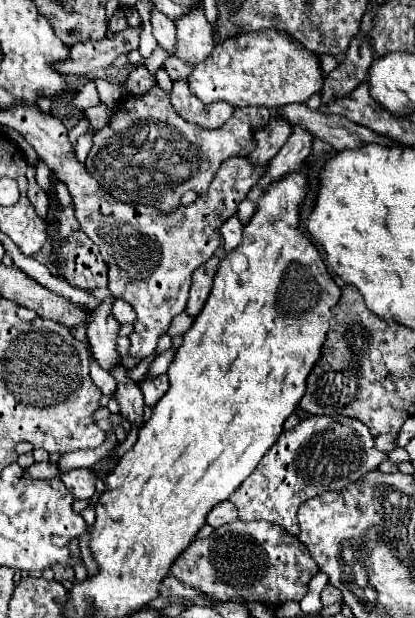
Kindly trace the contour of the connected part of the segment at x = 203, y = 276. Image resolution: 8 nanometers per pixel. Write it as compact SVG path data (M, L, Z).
M213 257L209 263L201 265L195 273L193 273L193 283L191 283L191 293L189 293L189 301L185 307L185 313L189 313L191 317L197 317L199 311L203 309L211 287L213 287L213 277L219 269L219 259Z

